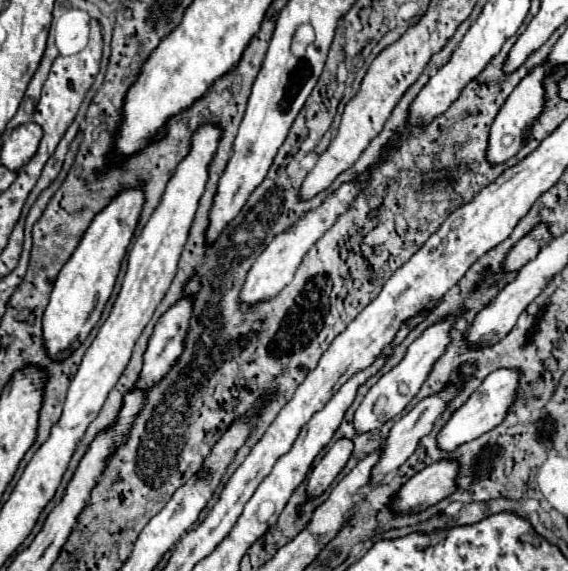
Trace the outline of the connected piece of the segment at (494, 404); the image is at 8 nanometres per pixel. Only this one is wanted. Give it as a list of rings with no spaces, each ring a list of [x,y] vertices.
[[[496,369],[494,373],[490,373],[484,379],[484,383],[470,395],[470,399],[450,417],[450,421],[438,433],[438,445],[440,445],[440,449],[454,451],[458,445],[468,443],[468,441],[484,435],[486,431],[494,429],[496,425],[500,425],[504,421],[510,405],[516,399],[520,377],[522,377],[520,369]]]

